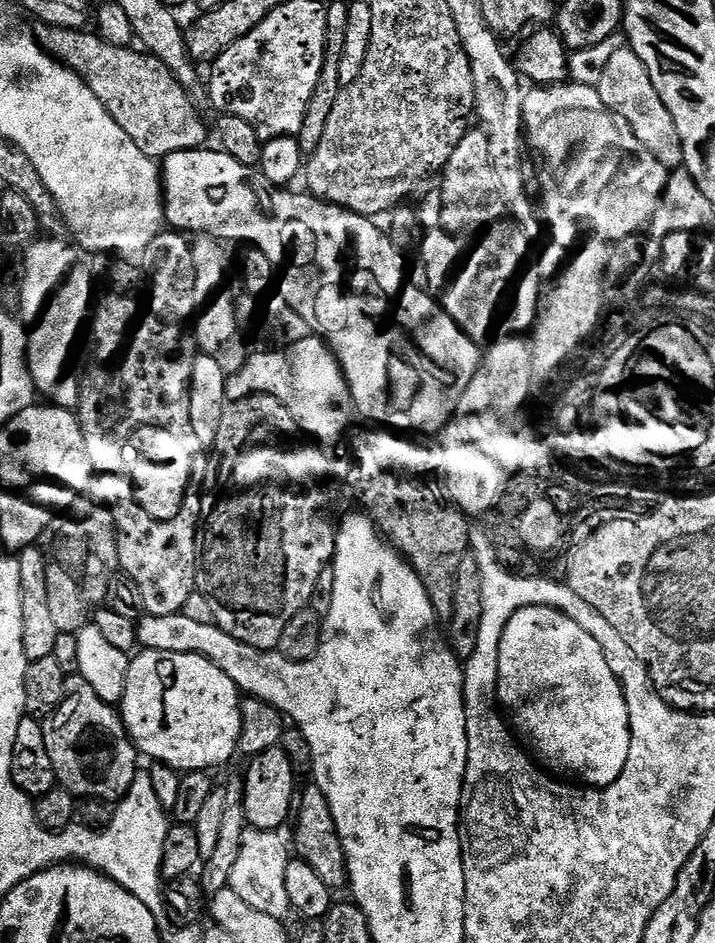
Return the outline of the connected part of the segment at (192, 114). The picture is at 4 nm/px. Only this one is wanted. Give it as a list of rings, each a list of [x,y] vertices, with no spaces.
[[[43,22],[35,25],[34,35],[37,43],[53,59],[76,72],[94,90],[98,102],[106,106],[106,110],[130,134],[134,146],[142,150],[142,154],[153,158],[163,158],[174,154],[175,152],[191,152],[193,148],[199,148],[205,143],[208,132],[204,129],[204,124],[200,121],[200,116],[196,113],[196,108],[192,105],[192,96],[190,92],[180,85],[174,74],[165,66],[158,57],[149,54],[147,51],[139,50],[135,52],[135,47],[129,46],[119,48],[116,45],[110,45],[102,39],[95,31],[77,30],[75,28],[56,28],[52,24]]]

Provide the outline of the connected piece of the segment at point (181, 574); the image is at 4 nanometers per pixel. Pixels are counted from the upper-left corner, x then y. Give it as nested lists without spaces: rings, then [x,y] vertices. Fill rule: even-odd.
[[[116,504],[116,541],[119,569],[136,584],[144,612],[166,617],[181,613],[190,595],[196,590],[198,571],[198,525],[201,509],[185,506],[172,521],[152,520],[146,510],[134,504]]]

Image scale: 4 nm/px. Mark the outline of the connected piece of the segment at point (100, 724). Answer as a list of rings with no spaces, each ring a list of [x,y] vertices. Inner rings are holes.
[[[72,674],[67,677],[66,684],[68,689],[63,702],[54,715],[43,721],[46,750],[50,750],[50,762],[54,762],[54,774],[59,787],[85,801],[119,802],[130,790],[138,771],[136,745],[128,737],[119,711],[113,705],[102,702],[86,678]]]

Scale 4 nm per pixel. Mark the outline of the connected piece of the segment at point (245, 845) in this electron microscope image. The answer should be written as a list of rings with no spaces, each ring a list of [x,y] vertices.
[[[245,827],[238,862],[234,862],[234,874],[230,874],[230,887],[238,898],[242,898],[242,902],[246,902],[246,906],[254,906],[254,910],[262,910],[262,914],[270,914],[270,918],[283,921],[284,915],[290,912],[290,898],[286,898],[286,866],[290,859],[290,844],[280,835],[279,831]]]

